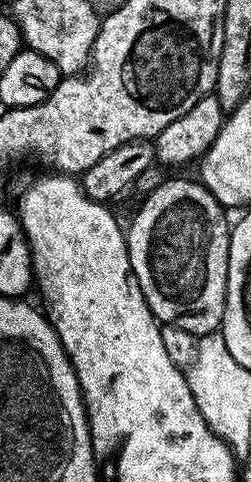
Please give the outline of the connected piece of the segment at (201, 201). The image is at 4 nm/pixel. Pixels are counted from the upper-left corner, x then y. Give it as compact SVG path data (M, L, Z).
M197 179L194 180L166 180L163 184L158 184L146 196L146 201L138 208L138 213L130 220L130 228L125 229L126 249L130 265L134 271L136 282L146 299L146 305L150 307L150 312L159 325L188 330L193 336L207 336L210 332L217 332L221 329L224 318L224 306L226 305L226 287L228 286L228 250L230 249L230 229L231 221L226 221L227 213L224 211L218 199L210 193L204 185Z

